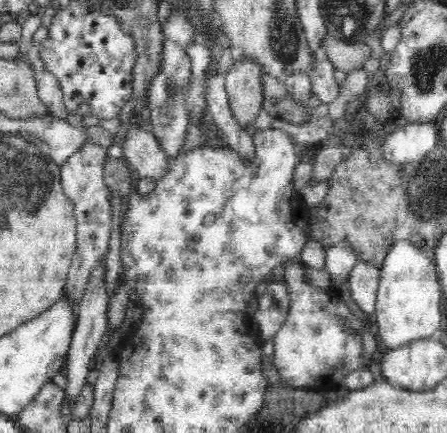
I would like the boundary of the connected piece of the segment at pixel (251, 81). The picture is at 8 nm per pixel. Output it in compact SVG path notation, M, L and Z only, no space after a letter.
M236 56L234 63L224 76L229 107L233 111L233 117L243 127L249 128L262 108L261 78L265 75L263 67L257 61Z

